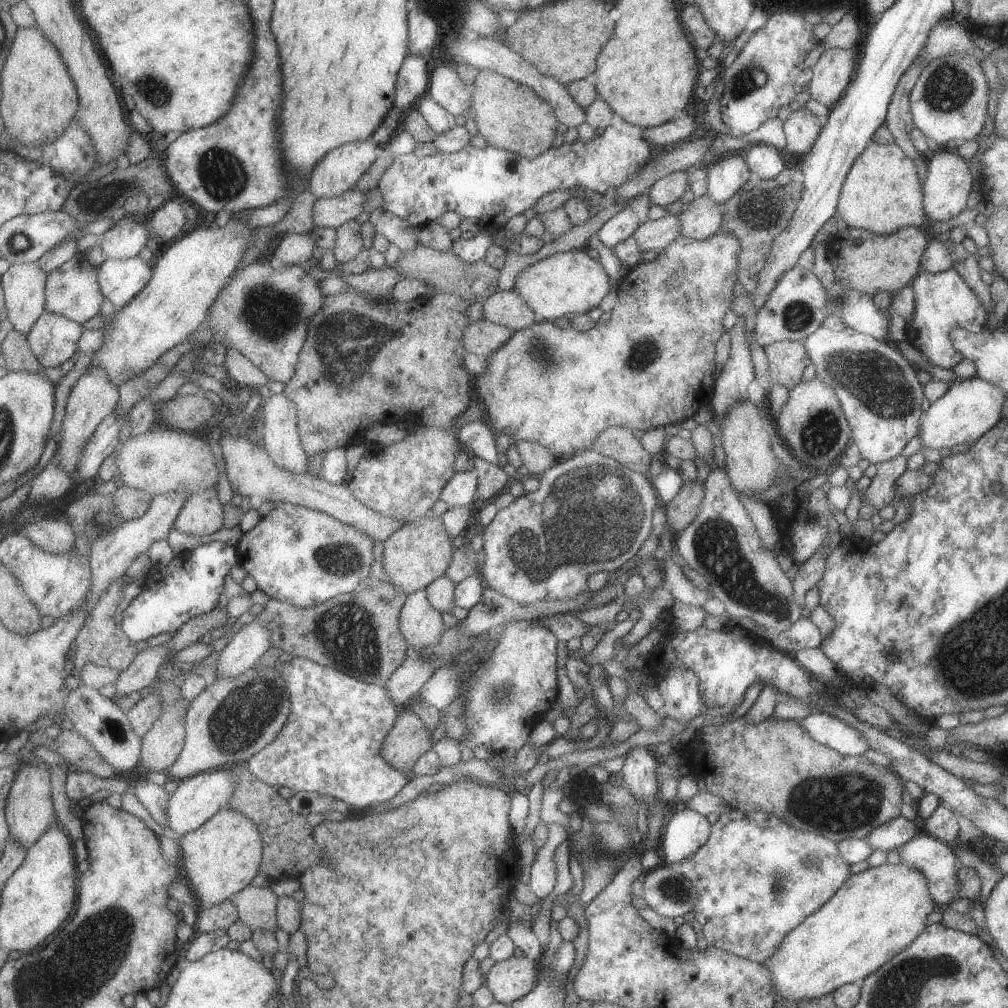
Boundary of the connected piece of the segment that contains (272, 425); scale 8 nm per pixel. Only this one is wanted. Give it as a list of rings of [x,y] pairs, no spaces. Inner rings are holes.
[[[285,392],[266,400],[265,442],[280,468],[296,474],[310,470],[311,456],[300,434],[298,404]]]

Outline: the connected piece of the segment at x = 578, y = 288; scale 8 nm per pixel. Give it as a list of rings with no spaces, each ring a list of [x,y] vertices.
[[[574,249],[556,253],[536,264],[527,266],[519,273],[515,289],[524,296],[539,320],[558,320],[566,314],[588,313],[602,302],[610,290],[606,270],[592,260],[586,250]]]

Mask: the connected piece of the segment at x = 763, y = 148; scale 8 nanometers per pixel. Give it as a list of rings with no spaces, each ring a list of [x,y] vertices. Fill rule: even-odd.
[[[752,144],[743,155],[752,174],[762,180],[774,179],[785,168],[780,149],[772,145]]]

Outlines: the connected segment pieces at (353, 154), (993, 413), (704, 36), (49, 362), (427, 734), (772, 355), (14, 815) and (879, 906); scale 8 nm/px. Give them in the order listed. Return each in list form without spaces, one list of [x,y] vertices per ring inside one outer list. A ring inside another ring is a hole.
[[[375,141],[339,146],[316,166],[311,191],[321,199],[342,196],[356,189],[360,180],[376,164],[381,148]]]
[[[981,377],[957,378],[949,384],[948,392],[936,402],[930,403],[930,408],[921,419],[921,448],[954,448],[960,444],[974,444],[988,430],[994,428],[1004,416],[1003,408],[1007,397],[1002,388],[992,382],[986,382]]]
[[[688,5],[684,10],[680,10],[680,20],[691,44],[700,54],[708,50],[718,40],[718,34],[706,24],[698,6]]]
[[[47,310],[29,335],[43,367],[60,367],[77,356],[85,328],[67,316]]]
[[[411,706],[401,708],[399,723],[396,724],[396,728],[392,730],[392,734],[388,736],[388,740],[384,744],[384,758],[388,762],[392,762],[392,766],[396,766],[398,770],[402,770],[406,774],[414,773],[422,756],[436,748],[437,744],[432,742],[434,732],[435,730],[428,728],[428,724],[422,720],[422,716]]]
[[[778,341],[769,344],[765,348],[765,354],[768,358],[769,375],[775,384],[782,384],[788,390],[796,388],[798,383],[803,380],[803,372],[812,362],[810,355],[806,352],[801,341]]]
[[[26,764],[16,778],[14,790],[7,808],[7,817],[11,824],[12,837],[20,840],[28,850],[51,829],[54,820],[58,818],[52,798],[52,771],[40,764]]]
[[[887,862],[851,874],[836,894],[810,914],[800,926],[791,930],[782,940],[776,954],[764,962],[770,972],[770,980],[778,992],[776,999],[814,1000],[833,993],[843,984],[862,982],[893,956],[908,948],[924,932],[922,929],[928,924],[928,916],[939,908],[930,896],[924,874],[904,862]]]

